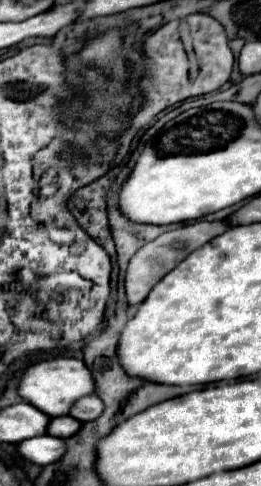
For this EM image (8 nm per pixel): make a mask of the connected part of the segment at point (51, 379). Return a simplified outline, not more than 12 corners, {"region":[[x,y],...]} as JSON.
{"region":[[50,358],[24,370],[18,394],[50,418],[94,392],[82,360]]}

